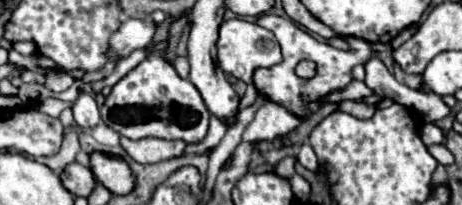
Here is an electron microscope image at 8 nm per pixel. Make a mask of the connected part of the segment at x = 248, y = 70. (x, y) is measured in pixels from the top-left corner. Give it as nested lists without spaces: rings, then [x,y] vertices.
[[[233,18],[221,24],[219,28],[219,42],[217,42],[217,62],[223,72],[233,74],[243,82],[251,82],[257,68],[271,68],[283,60],[281,46],[275,40],[271,30],[261,28],[255,22],[247,22],[243,18]]]

